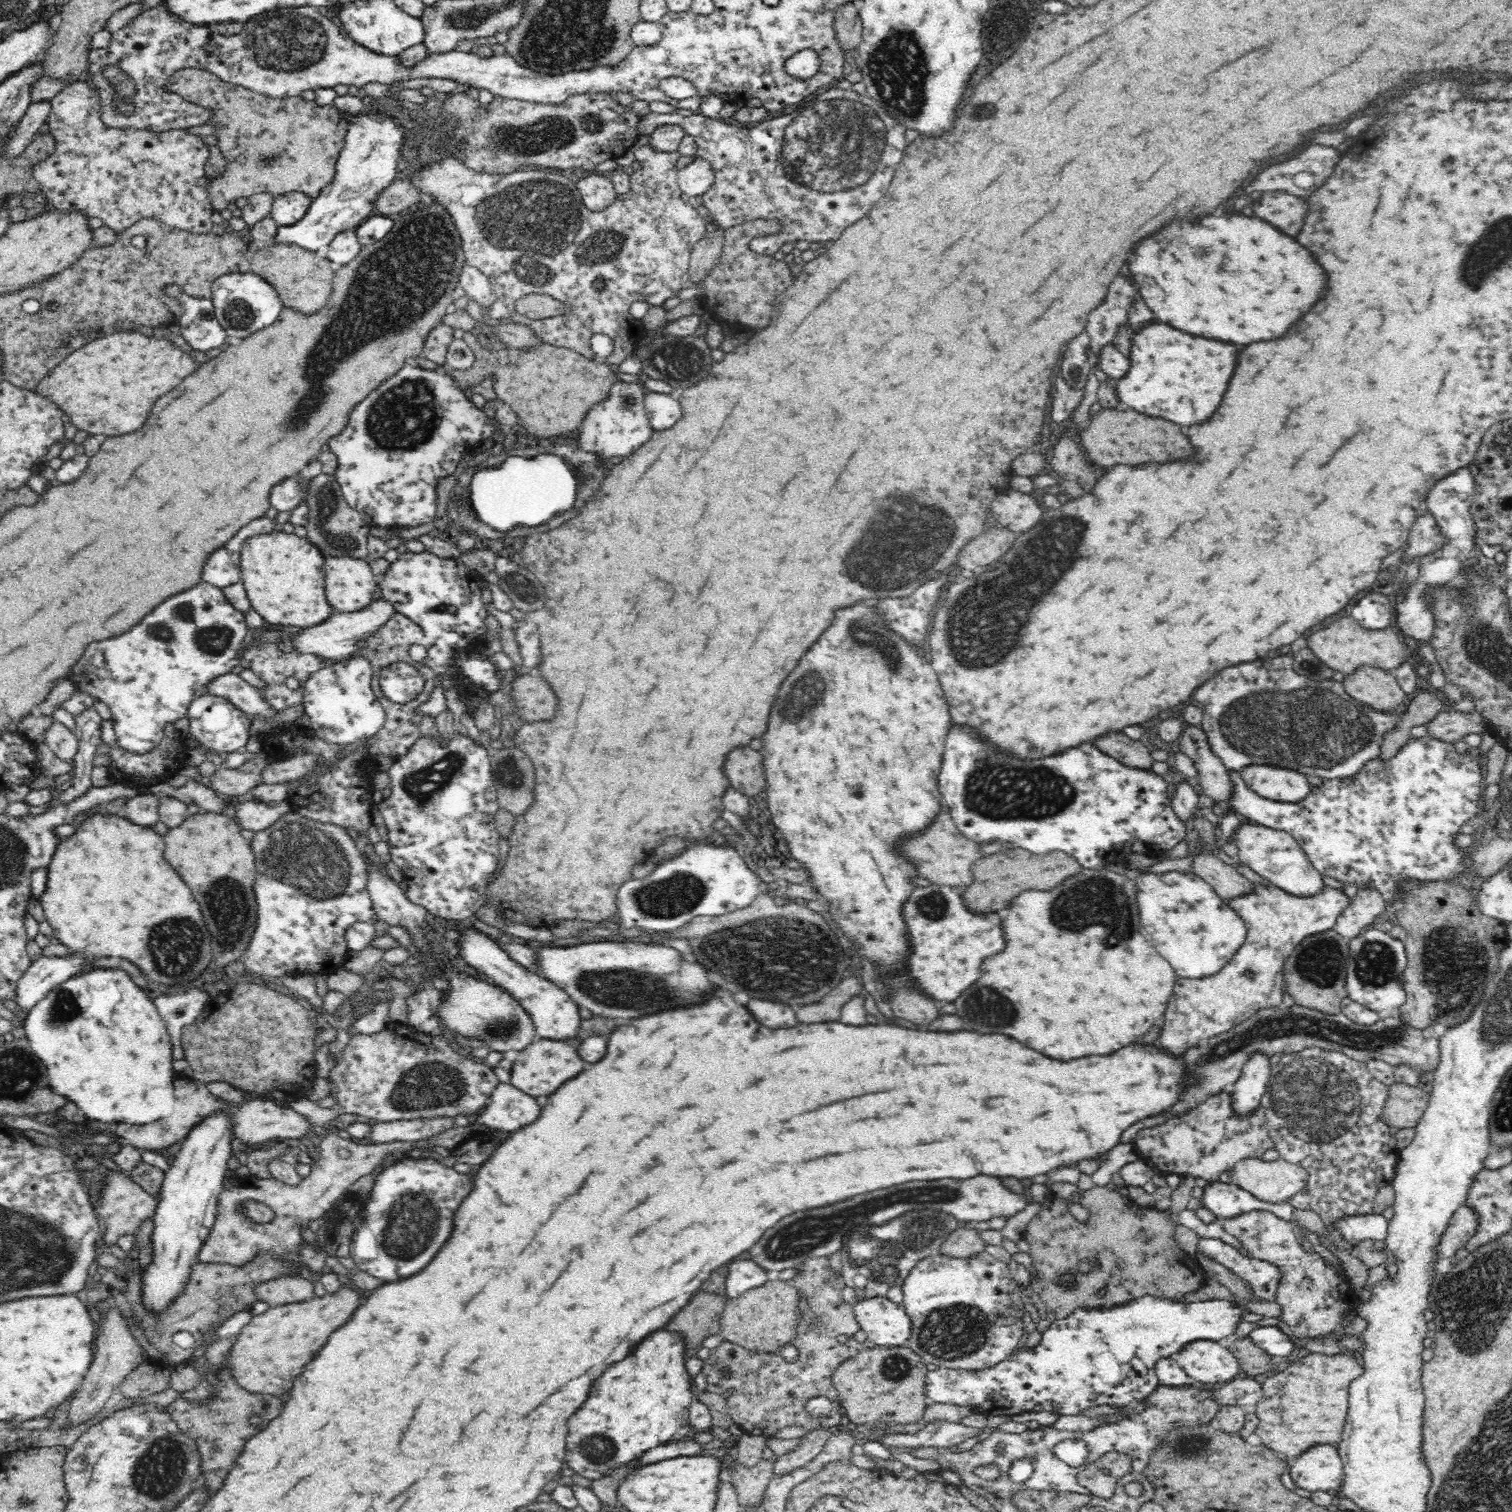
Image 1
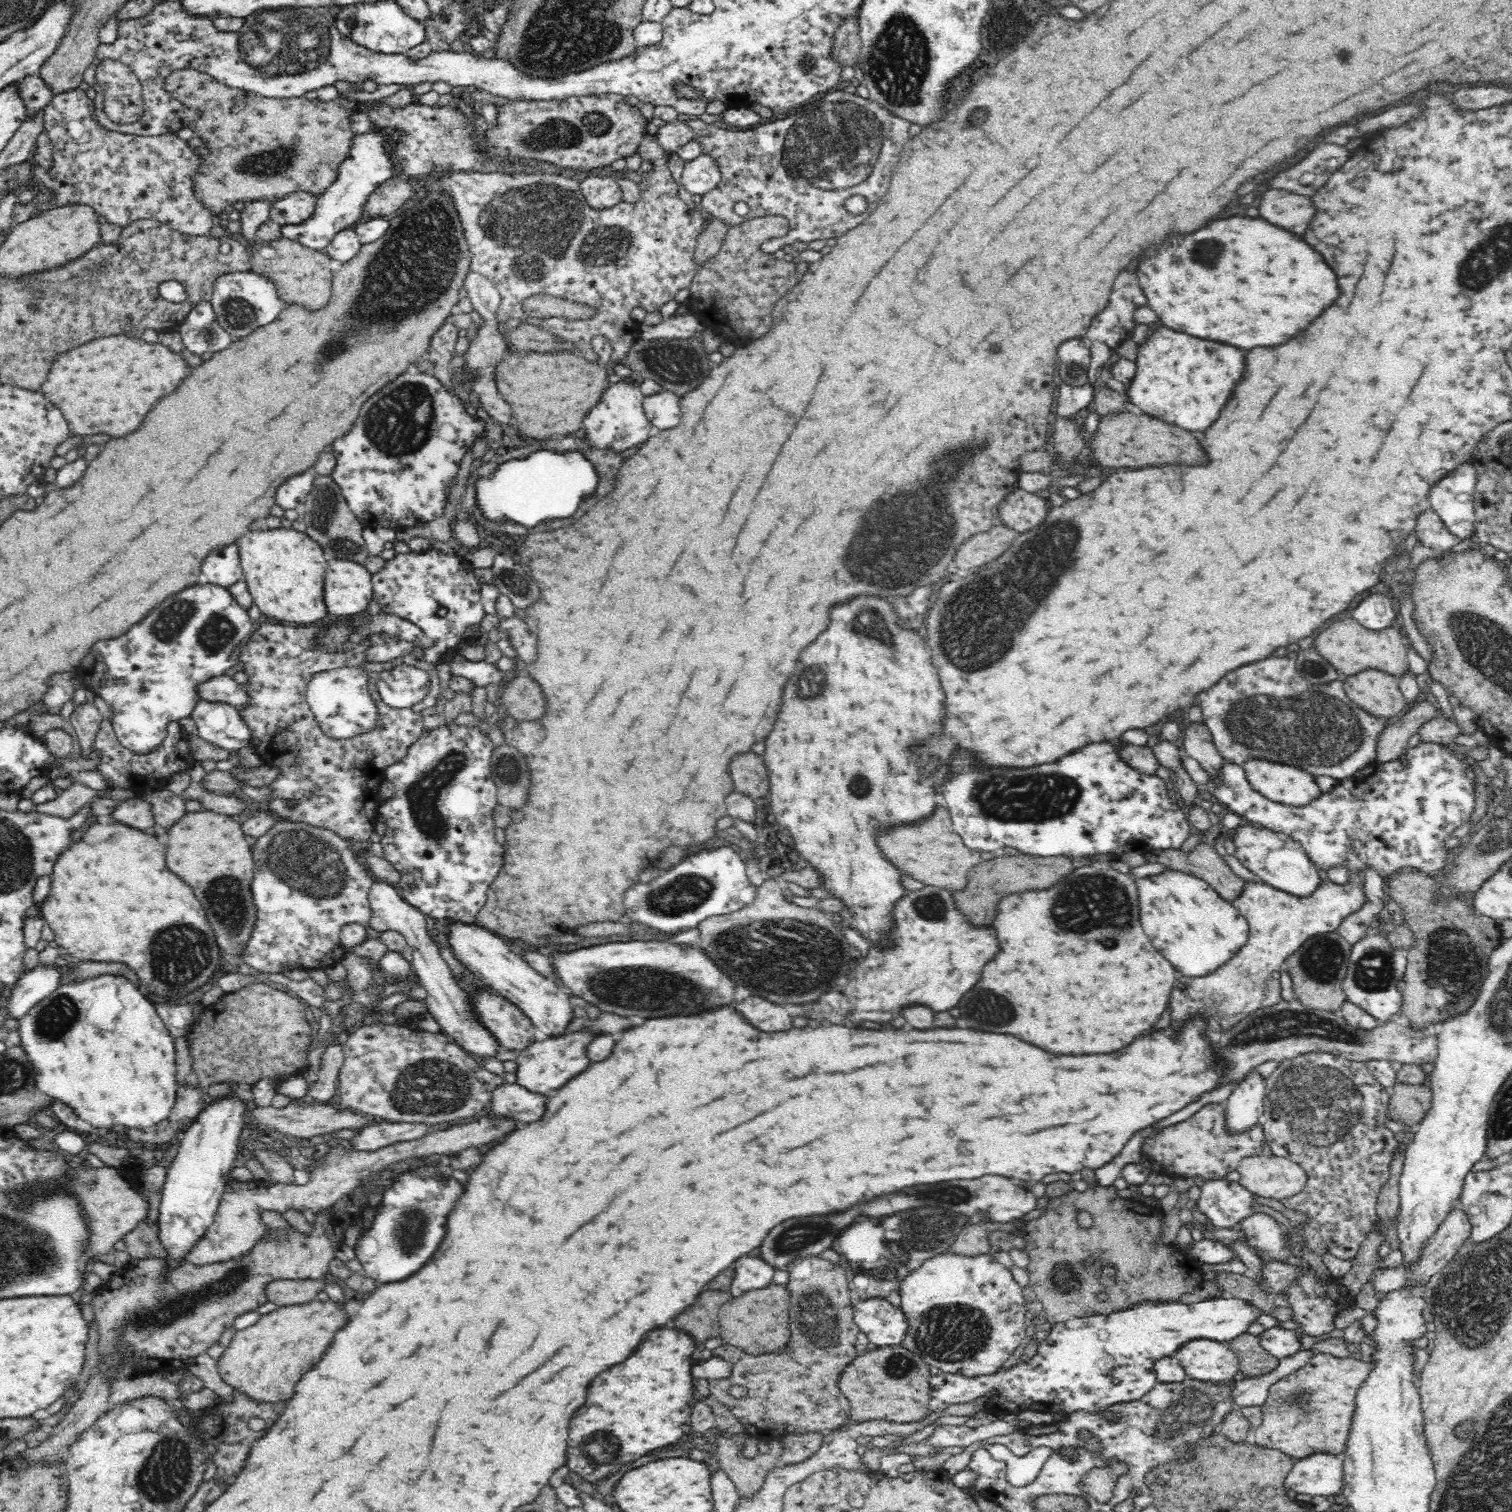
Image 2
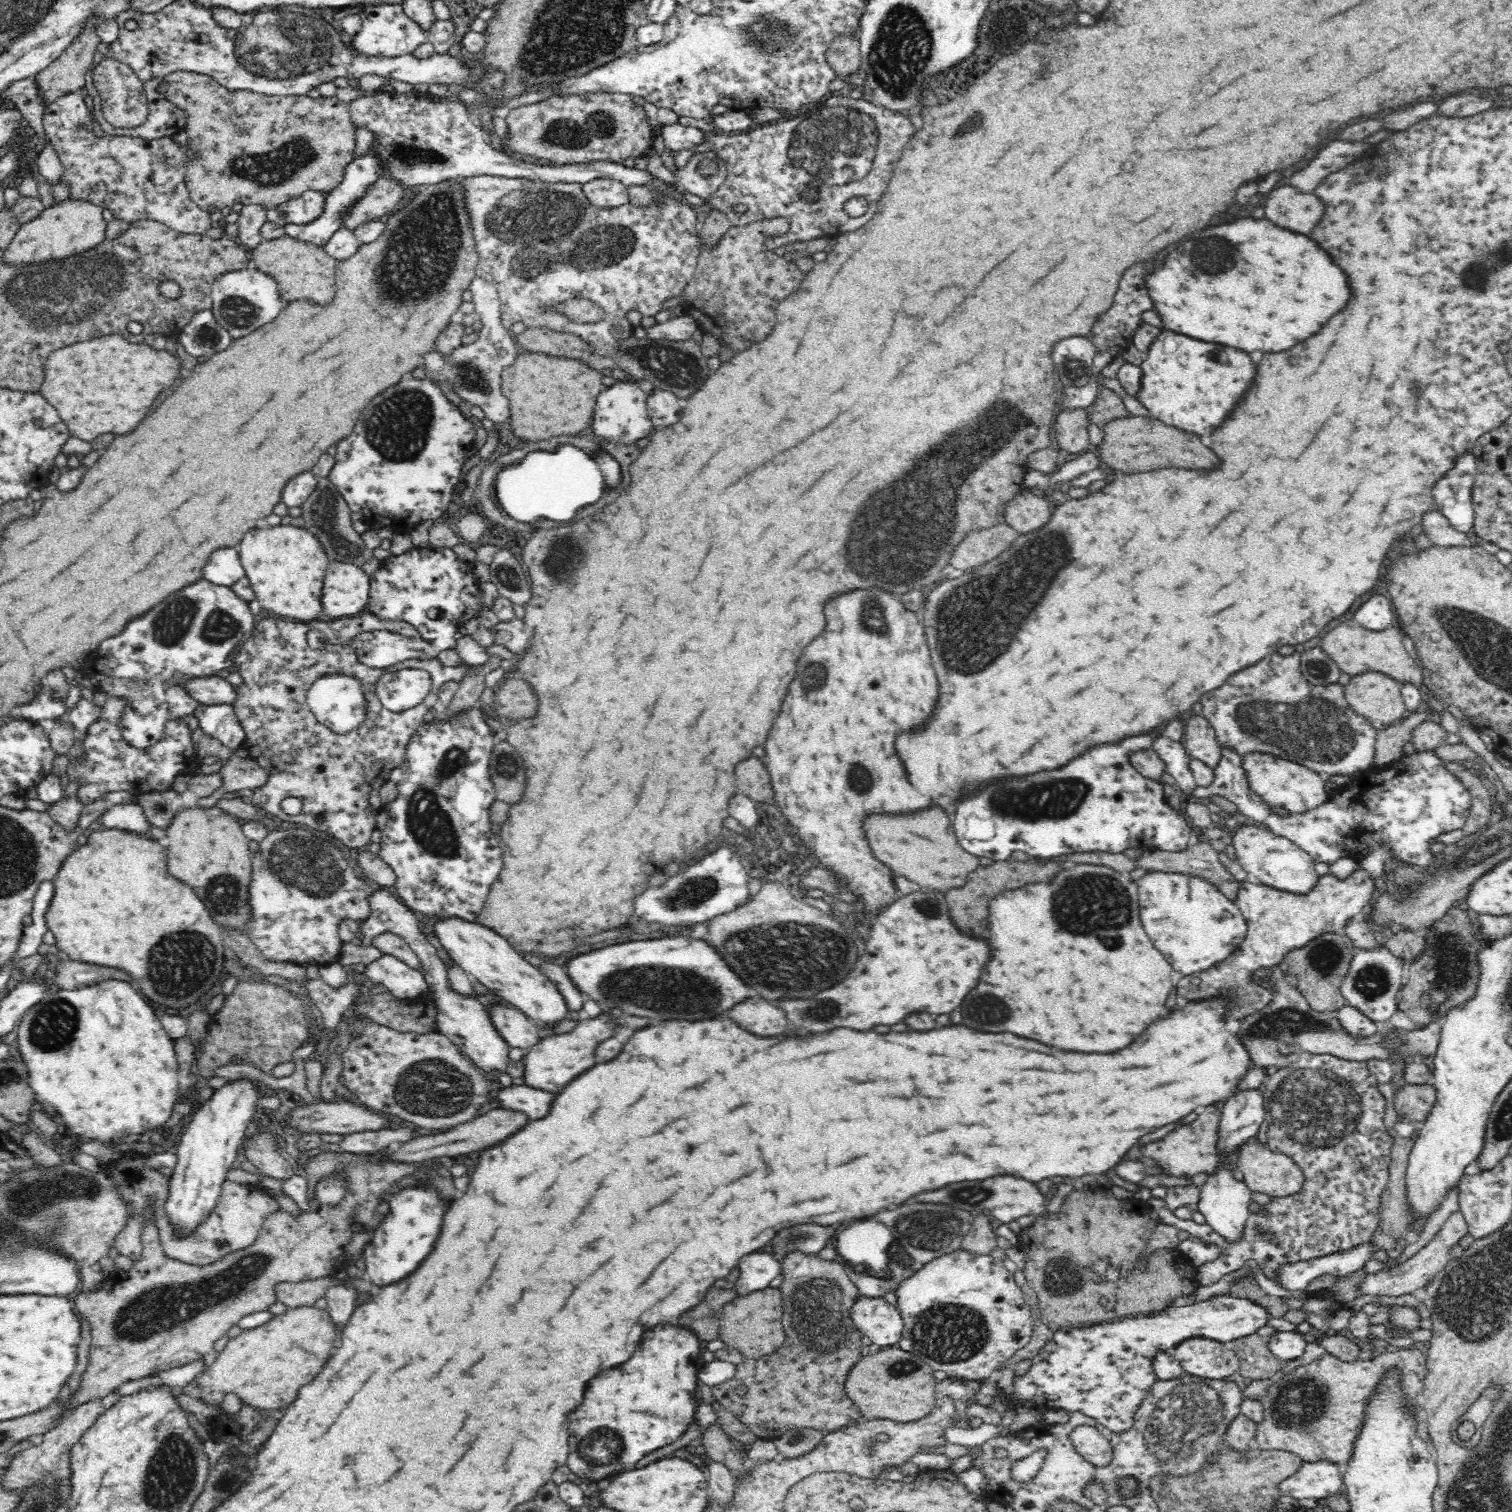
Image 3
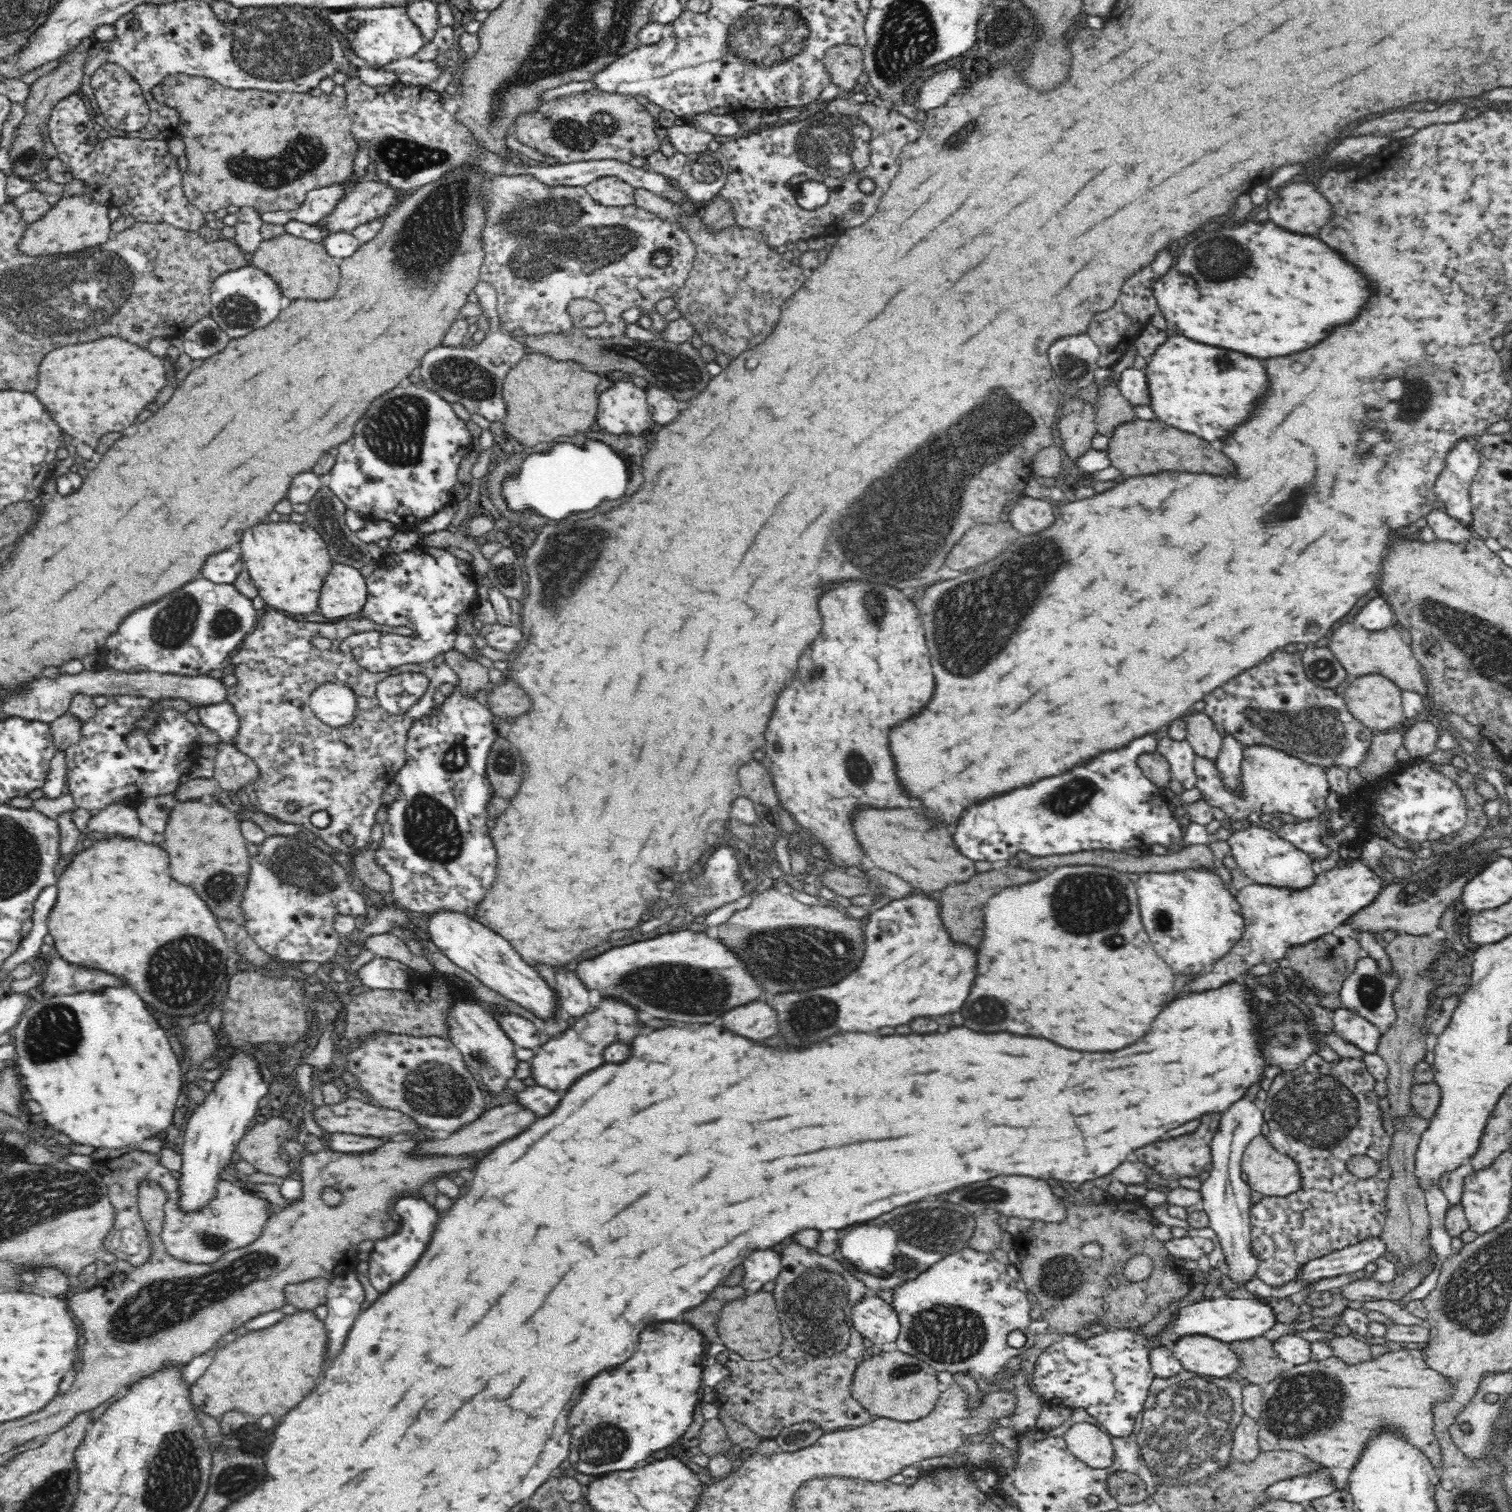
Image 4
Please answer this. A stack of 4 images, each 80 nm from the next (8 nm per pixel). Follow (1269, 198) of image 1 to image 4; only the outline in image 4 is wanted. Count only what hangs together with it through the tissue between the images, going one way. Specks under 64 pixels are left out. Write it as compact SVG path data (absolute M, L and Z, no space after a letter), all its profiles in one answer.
M1302 182L1276 190L1266 204L1270 220L1298 234L1316 234L1330 218L1330 206L1312 186Z

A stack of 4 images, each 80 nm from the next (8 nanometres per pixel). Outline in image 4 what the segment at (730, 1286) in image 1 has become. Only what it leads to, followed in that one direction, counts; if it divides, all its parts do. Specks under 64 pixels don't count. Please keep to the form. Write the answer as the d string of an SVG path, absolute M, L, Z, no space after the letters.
M770 1250L752 1252L748 1258L744 1258L742 1266L744 1266L744 1278L740 1286L750 1294L761 1291L766 1282L776 1281L783 1269L780 1253L776 1254Z

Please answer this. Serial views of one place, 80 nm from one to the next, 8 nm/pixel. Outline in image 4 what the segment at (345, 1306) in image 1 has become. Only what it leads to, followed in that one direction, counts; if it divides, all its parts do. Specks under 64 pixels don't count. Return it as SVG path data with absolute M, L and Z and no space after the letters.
M300 1310L286 1315L272 1326L248 1331L215 1351L204 1376L189 1385L190 1400L214 1418L230 1410L260 1418L262 1414L286 1414L312 1386L326 1367L328 1329L314 1311Z

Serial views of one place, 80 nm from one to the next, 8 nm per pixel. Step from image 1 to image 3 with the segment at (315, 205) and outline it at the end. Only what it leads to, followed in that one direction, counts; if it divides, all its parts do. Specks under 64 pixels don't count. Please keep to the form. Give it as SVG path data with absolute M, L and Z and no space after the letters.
M375 141L370 142L370 150L360 154L360 156L354 155L352 162L349 162L348 166L344 168L343 177L341 182L336 186L333 186L324 195L323 209L321 213L316 217L316 220L308 224L288 224L283 228L285 229L285 235L288 237L295 238L302 242L307 242L312 246L326 246L328 240L339 230L343 228L345 224L344 216L350 214L352 206L356 202L360 201L360 198L366 194L366 190L375 184L376 181L380 181L380 178L388 177L386 169L383 167L383 160L377 156L377 152L374 150Z

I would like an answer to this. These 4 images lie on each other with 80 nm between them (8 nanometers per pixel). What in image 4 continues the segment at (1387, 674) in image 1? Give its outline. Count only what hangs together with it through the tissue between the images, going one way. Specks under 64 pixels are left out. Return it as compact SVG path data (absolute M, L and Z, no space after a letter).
M1363 674L1351 679L1349 686L1344 690L1343 700L1356 719L1362 721L1369 729L1383 732L1399 727L1406 721L1402 691L1392 679L1383 674Z

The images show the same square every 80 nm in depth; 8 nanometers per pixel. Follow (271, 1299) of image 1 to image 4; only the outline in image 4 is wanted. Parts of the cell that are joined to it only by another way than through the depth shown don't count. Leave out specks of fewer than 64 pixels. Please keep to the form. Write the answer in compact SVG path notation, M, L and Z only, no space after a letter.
M318 1277L312 1280L284 1286L285 1302L300 1310L314 1311L325 1304L327 1290L331 1282Z

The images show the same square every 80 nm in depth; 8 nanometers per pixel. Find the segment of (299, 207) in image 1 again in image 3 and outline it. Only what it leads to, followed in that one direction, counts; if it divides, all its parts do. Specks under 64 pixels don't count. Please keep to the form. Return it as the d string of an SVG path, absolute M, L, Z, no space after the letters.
M314 190L303 192L267 210L267 221L284 227L288 224L308 224L321 213L325 193Z

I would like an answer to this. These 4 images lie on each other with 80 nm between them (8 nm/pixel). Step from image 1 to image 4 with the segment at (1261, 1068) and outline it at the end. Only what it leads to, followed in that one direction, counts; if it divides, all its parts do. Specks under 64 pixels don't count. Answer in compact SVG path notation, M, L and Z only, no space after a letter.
M1240 1098L1232 1102L1220 1118L1220 1126L1213 1136L1211 1144L1212 1170L1210 1176L1202 1182L1199 1208L1205 1212L1209 1227L1218 1235L1222 1250L1228 1261L1228 1276L1235 1285L1246 1285L1247 1280L1256 1273L1257 1260L1249 1253L1251 1239L1250 1217L1252 1196L1249 1185L1240 1178L1240 1159L1249 1142L1260 1135L1265 1123L1261 1104L1252 1098Z

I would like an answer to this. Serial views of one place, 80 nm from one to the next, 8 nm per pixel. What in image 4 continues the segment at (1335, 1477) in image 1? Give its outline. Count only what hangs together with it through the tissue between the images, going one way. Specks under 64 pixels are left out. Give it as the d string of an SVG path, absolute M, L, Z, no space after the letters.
M1320 1465L1305 1472L1304 1475L1296 1475L1272 1484L1267 1492L1270 1499L1282 1499L1306 1505L1315 1499L1334 1494L1338 1490L1337 1484L1330 1467Z

